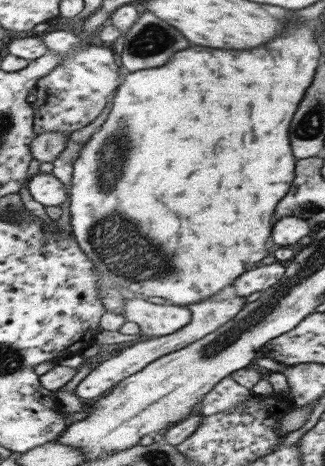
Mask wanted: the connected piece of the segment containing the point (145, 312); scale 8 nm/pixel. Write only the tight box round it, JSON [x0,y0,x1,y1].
[124,298,190,337]

